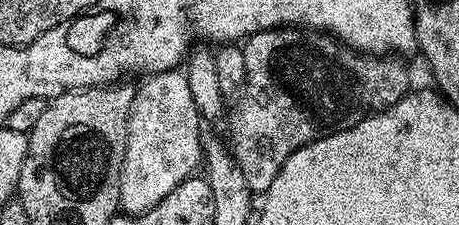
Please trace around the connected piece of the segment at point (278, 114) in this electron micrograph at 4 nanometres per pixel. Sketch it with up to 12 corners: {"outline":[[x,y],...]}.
{"outline":[[298,27],[242,44],[229,146],[252,193],[409,90],[391,53]]}

